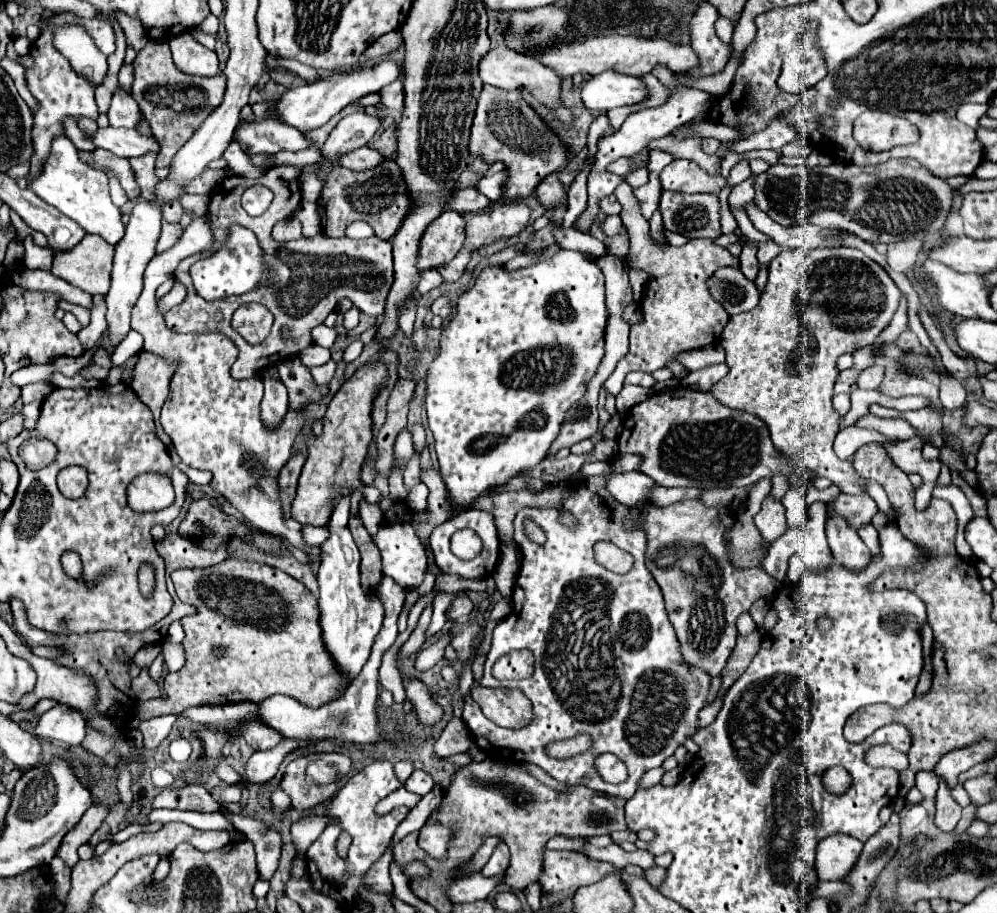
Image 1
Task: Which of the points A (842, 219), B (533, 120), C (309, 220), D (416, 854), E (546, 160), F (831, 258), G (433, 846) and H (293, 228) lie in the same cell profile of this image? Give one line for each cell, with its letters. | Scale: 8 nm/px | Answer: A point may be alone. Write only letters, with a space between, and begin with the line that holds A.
A
B E
C
D
F
G
H

